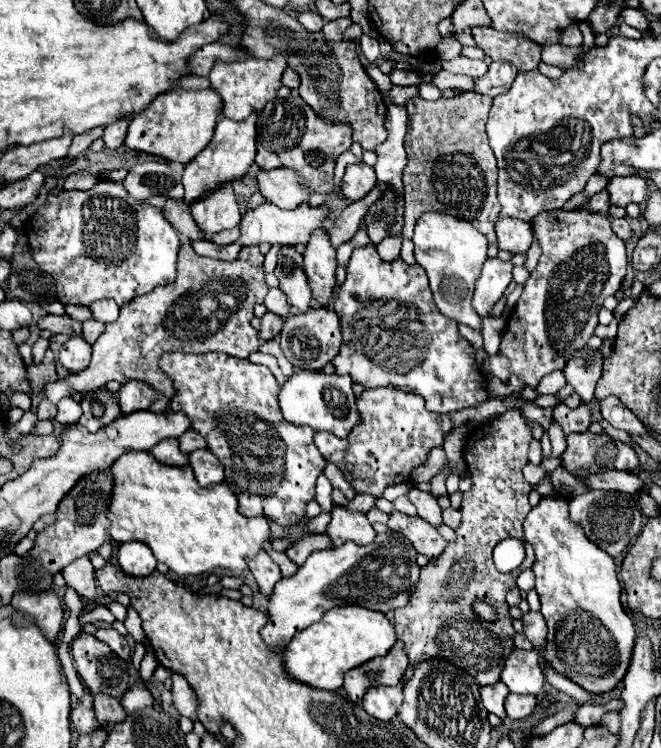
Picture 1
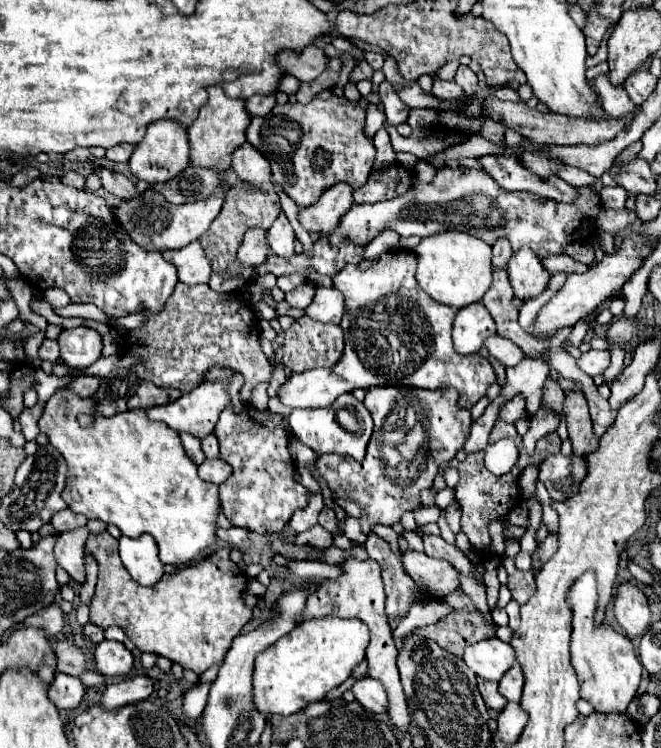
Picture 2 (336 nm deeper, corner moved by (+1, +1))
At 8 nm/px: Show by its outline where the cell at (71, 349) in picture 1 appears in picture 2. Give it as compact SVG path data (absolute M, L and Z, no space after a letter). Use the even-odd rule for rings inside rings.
M90 327L64 329L58 337L60 357L72 369L84 369L98 361L102 353L102 337Z

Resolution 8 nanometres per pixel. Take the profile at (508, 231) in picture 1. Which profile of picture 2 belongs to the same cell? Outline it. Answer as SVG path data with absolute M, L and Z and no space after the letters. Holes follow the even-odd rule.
M522 247L514 253L506 271L514 297L522 301L536 299L550 285L550 273L544 271L542 261L534 255L534 251L530 251L530 247Z

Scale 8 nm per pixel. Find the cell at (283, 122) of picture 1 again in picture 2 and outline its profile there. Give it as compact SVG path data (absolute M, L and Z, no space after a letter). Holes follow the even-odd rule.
M370 93L356 103L348 101L344 95L332 95L326 101L312 99L306 105L276 105L266 117L252 117L246 137L248 143L270 161L272 177L284 193L294 199L298 207L308 207L340 181L348 183L352 189L366 183L376 159L374 141L364 135L366 103L380 102L379 94Z

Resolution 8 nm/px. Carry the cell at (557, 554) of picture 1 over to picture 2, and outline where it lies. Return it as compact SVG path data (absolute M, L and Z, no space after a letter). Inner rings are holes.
M584 573L578 583L568 591L568 603L572 607L572 645L570 657L580 683L580 697L586 699L598 713L626 713L628 703L638 695L642 665L628 637L622 637L606 623L594 625L594 611L598 603L594 573Z

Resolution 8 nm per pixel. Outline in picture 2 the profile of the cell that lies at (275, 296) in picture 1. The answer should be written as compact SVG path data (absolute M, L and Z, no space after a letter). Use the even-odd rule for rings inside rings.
M302 283L300 287L292 289L290 293L286 293L286 301L292 305L292 307L298 307L298 309L306 309L314 297L314 291L316 287L312 283Z

